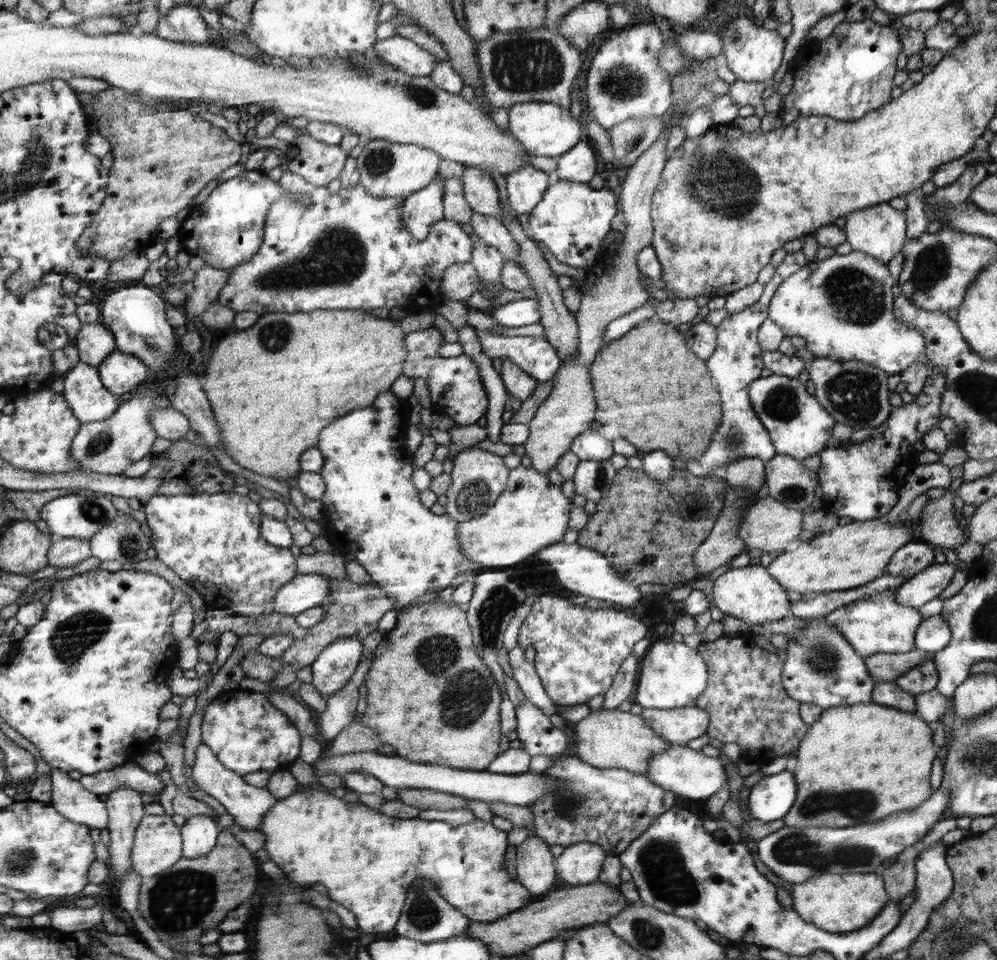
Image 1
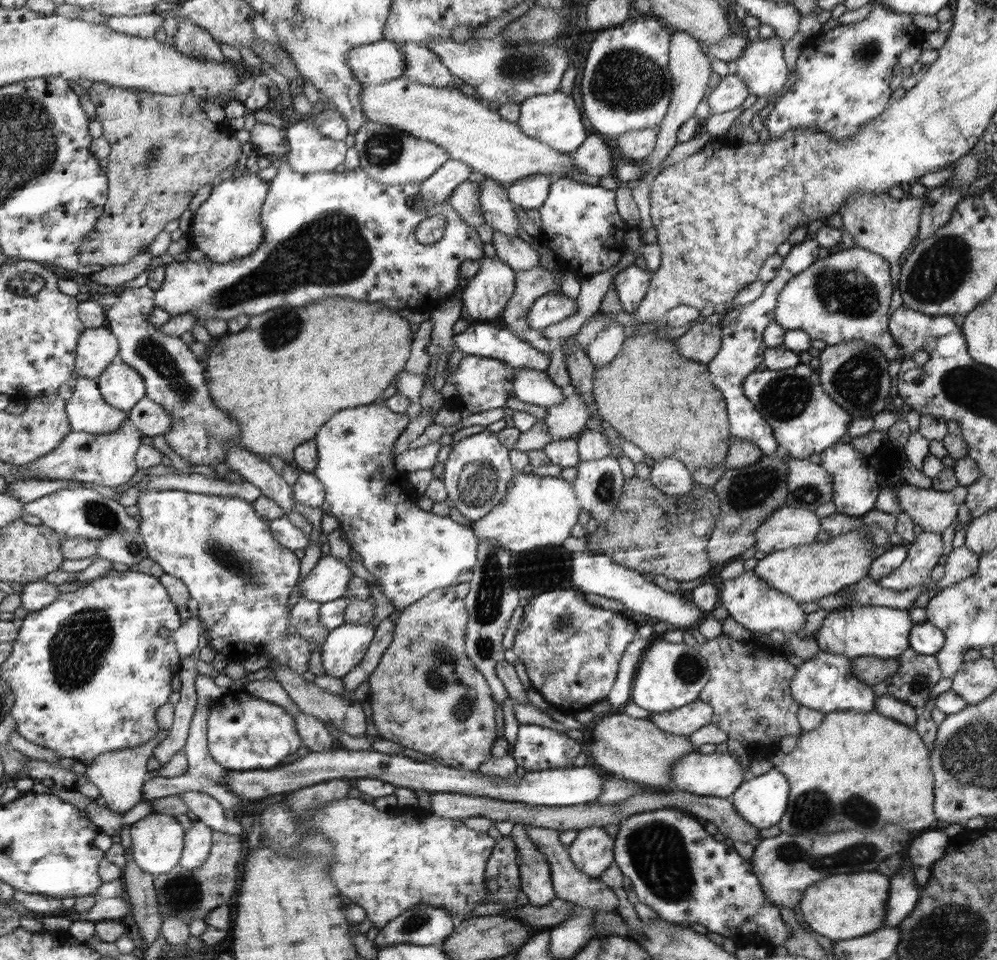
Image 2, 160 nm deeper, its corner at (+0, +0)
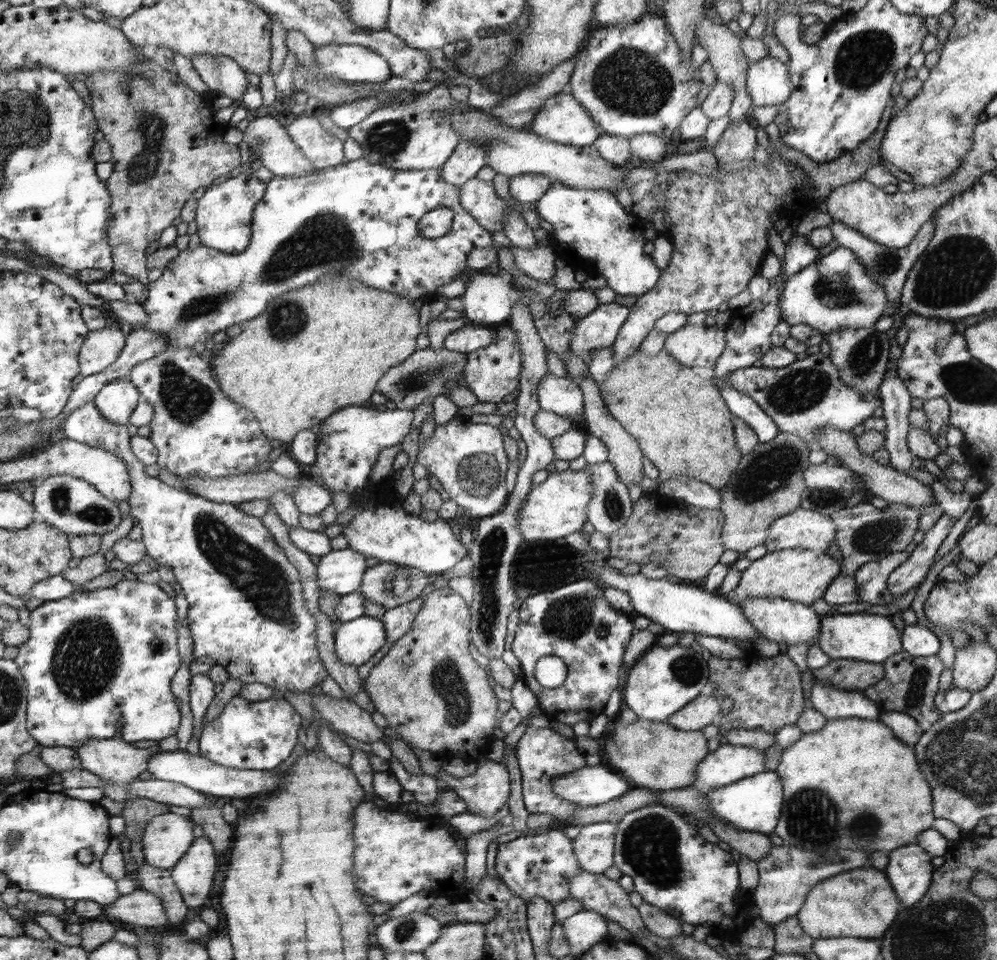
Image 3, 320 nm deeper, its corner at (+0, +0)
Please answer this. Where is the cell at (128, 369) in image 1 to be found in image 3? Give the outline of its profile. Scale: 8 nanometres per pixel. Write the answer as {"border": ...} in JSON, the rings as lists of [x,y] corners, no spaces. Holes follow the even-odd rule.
{"border":[[[113,380],[95,396],[93,405],[112,424],[129,424],[140,399],[140,390],[127,380]]]}

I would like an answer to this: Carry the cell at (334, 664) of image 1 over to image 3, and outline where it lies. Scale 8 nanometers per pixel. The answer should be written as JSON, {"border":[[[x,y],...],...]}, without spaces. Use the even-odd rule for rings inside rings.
{"border":[[[366,615],[341,623],[334,636],[340,662],[353,668],[366,664],[387,642],[385,623]]]}

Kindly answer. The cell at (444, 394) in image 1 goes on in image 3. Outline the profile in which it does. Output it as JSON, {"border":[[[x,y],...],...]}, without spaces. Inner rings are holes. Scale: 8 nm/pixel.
{"border":[[[507,323],[493,327],[496,341],[486,348],[471,352],[465,366],[464,378],[468,388],[476,394],[479,401],[500,403],[516,388],[520,388],[523,372],[523,350],[516,340],[516,332]]]}

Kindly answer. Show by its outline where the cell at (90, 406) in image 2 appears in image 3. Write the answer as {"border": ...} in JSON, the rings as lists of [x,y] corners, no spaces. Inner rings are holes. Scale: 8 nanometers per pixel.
{"border":[[[91,401],[70,414],[62,423],[62,430],[65,430],[66,438],[108,450],[127,464],[132,483],[129,514],[142,528],[141,542],[149,550],[150,558],[170,568],[184,591],[183,596],[188,602],[185,622],[192,635],[193,658],[208,656],[212,663],[226,668],[230,679],[244,684],[266,684],[274,689],[277,698],[284,698],[288,690],[308,693],[314,685],[321,684],[329,672],[318,650],[317,618],[306,610],[300,572],[290,563],[286,552],[274,543],[270,528],[261,521],[261,517],[244,514],[236,504],[214,502],[188,490],[170,487],[158,477],[146,474],[145,464],[132,452],[127,426],[106,420]]]}

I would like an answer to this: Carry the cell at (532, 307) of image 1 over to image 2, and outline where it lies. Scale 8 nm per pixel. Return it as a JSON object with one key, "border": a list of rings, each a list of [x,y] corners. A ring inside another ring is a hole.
{"border":[[[548,293],[536,299],[527,319],[530,329],[542,330],[552,324],[568,323],[578,312],[577,299],[562,293]]]}

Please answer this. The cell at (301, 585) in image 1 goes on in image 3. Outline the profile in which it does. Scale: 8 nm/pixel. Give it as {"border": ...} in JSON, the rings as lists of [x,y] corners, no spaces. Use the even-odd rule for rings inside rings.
{"border":[[[332,550],[320,558],[317,565],[317,581],[321,592],[340,596],[350,595],[361,589],[364,581],[366,556],[356,550]]]}

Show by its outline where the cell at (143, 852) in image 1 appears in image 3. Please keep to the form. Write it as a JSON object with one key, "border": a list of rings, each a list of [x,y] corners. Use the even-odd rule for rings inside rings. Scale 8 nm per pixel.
{"border":[[[180,814],[155,815],[143,832],[145,862],[161,869],[172,869],[193,846],[194,824]]]}

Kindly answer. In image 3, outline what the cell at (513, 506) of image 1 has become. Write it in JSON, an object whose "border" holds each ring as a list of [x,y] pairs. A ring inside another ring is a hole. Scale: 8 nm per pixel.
{"border":[[[584,468],[555,471],[550,473],[543,483],[532,484],[516,524],[516,530],[520,530],[522,534],[522,540],[526,542],[558,540],[573,532],[582,531],[582,526],[589,520],[588,506],[593,500],[593,489],[593,476]]]}

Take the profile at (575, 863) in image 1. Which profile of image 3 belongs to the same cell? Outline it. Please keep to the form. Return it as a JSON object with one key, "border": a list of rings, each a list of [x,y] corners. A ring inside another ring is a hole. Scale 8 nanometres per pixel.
{"border":[[[597,822],[582,827],[573,839],[575,855],[582,870],[588,873],[605,873],[616,864],[616,834],[619,822]]]}

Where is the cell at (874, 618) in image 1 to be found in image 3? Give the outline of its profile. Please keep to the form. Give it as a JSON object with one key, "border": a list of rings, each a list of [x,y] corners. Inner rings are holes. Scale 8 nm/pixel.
{"border":[[[828,613],[822,620],[818,646],[828,654],[830,659],[846,659],[879,664],[889,656],[903,650],[900,632],[890,616],[878,614],[832,614]]]}

